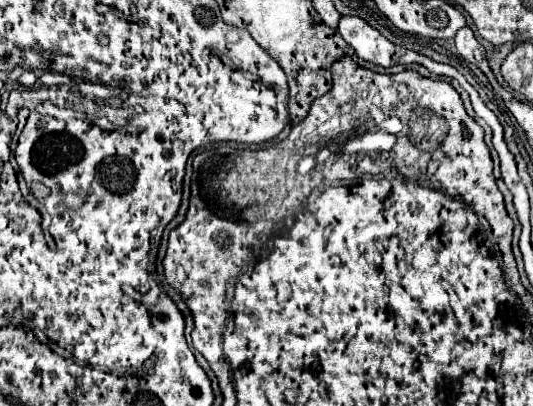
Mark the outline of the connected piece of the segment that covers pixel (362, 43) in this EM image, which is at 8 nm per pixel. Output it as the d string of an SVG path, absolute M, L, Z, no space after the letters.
M343 16L337 26L343 40L355 50L361 60L391 68L401 62L399 50L387 38L383 38L375 28L357 16Z

